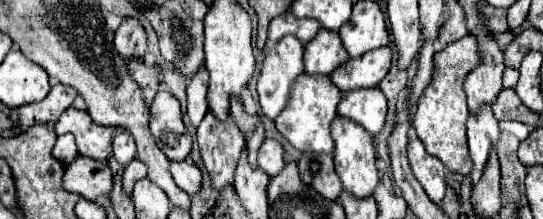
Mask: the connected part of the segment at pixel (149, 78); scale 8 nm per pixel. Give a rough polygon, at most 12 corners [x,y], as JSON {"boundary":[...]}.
{"boundary":[[132,62],[128,74],[150,104],[160,88],[158,68]]}

